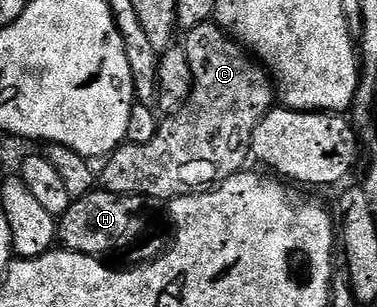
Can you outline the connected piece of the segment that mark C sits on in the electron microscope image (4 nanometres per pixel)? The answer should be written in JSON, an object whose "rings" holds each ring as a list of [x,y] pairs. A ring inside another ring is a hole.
{"rings":[[[206,22],[190,28],[184,33],[184,36],[185,41],[183,41],[183,47],[187,54],[187,62],[191,62],[191,74],[193,75],[193,89],[189,91],[189,99],[176,112],[166,115],[158,123],[157,133],[151,142],[147,142],[146,144],[130,144],[126,142],[114,150],[112,156],[104,161],[105,169],[100,169],[99,172],[99,184],[104,191],[114,192],[120,196],[144,196],[146,198],[152,198],[154,196],[157,200],[168,202],[174,196],[192,196],[195,192],[203,192],[222,184],[224,180],[231,178],[236,172],[242,171],[248,165],[245,163],[251,160],[255,130],[259,126],[259,122],[269,113],[275,104],[275,85],[268,71],[242,45],[238,44],[230,33],[226,32],[224,28],[218,26],[216,23]]]}

